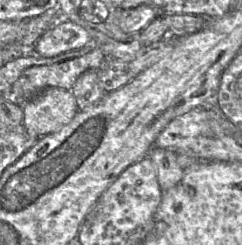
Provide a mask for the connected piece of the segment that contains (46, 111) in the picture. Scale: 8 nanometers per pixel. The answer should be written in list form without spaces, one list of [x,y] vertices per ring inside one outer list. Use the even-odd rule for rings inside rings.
[[[48,88],[22,105],[28,151],[41,137],[67,125],[79,111],[72,91]]]

